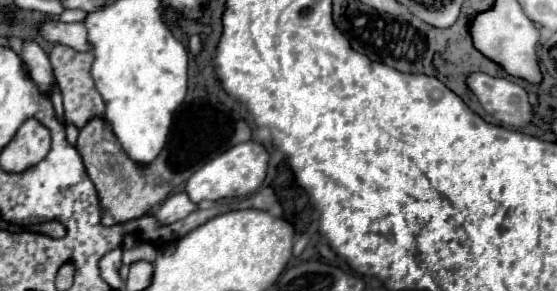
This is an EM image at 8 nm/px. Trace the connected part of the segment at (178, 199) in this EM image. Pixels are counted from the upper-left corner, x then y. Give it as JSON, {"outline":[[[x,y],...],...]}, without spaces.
{"outline":[[[184,192],[170,194],[158,208],[150,208],[146,214],[154,216],[160,224],[174,224],[178,220],[184,220],[190,212],[196,210],[194,202],[188,202],[188,196]]]}

